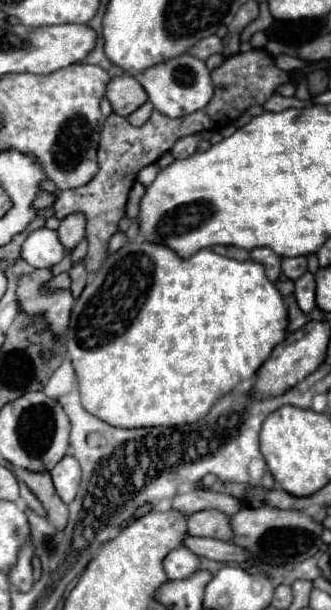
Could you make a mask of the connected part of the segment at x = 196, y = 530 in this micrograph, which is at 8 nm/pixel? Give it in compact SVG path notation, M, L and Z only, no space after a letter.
M203 509L187 517L187 533L229 541L229 517L217 509Z

